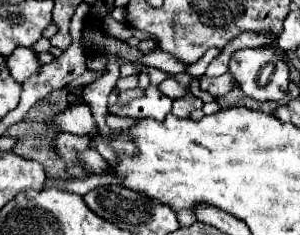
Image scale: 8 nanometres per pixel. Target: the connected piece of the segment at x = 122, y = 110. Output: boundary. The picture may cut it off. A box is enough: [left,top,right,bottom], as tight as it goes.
[107,83,171,121]

